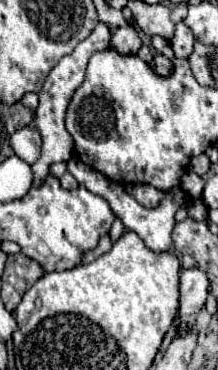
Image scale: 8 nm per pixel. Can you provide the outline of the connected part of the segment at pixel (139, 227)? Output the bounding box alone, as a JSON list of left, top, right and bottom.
[65,158,187,254]

